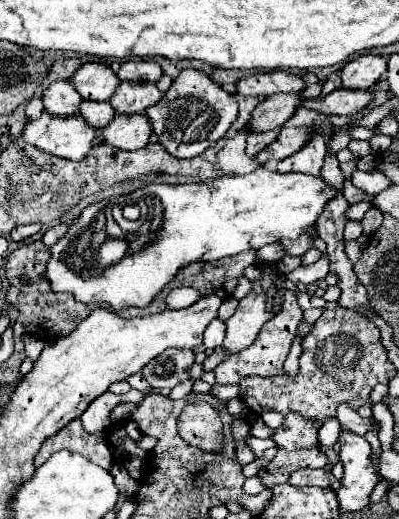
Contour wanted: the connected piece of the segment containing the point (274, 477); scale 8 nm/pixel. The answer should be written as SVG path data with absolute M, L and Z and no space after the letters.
M306 448L306 450L278 450L278 454L258 470L258 478L266 488L274 488L278 484L288 482L290 474L300 468L324 468L326 454L320 448Z

